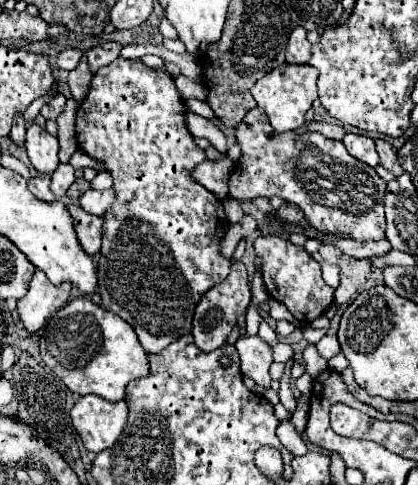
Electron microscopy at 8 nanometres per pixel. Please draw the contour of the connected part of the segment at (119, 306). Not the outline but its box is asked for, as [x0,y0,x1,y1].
[76,57,230,353]

